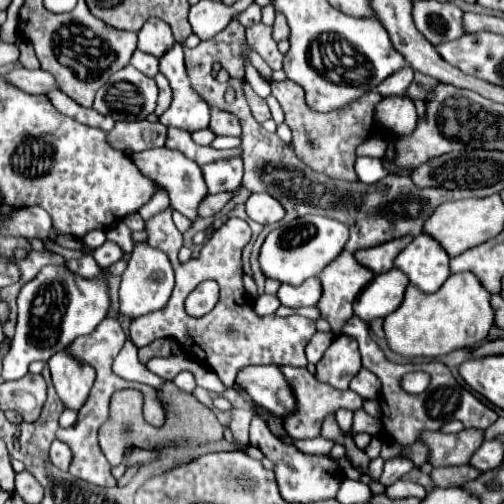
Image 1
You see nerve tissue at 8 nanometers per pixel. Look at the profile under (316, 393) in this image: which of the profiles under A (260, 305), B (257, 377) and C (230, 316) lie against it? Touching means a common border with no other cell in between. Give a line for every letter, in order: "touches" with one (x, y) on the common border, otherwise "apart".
A: apart
B: touches (292, 391)
C: touches (293, 366)

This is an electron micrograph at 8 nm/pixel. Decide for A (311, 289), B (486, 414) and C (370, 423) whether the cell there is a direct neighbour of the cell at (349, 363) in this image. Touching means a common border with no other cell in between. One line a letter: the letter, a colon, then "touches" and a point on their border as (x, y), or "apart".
A: apart
B: touches (358, 347)
C: apart

